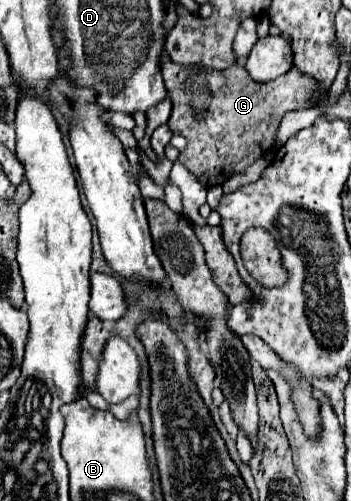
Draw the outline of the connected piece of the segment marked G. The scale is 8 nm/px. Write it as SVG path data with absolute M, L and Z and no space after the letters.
M163 62L161 70L165 88L173 102L173 112L167 124L175 134L181 134L189 140L187 148L179 154L179 162L189 168L205 188L221 186L231 178L231 174L243 172L257 158L261 158L263 152L275 148L275 126L281 124L281 118L291 110L311 108L313 100L319 94L319 82L313 80L313 76L303 74L297 66L291 66L289 72L271 82L255 82L249 78L243 66L233 66L225 72L213 72L205 68L185 68L175 62Z

